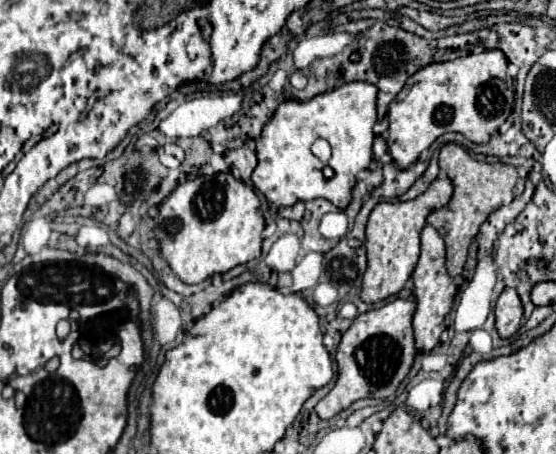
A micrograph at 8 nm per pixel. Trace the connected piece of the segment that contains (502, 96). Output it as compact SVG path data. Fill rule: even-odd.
M491 49L445 63L429 63L413 73L389 105L387 145L393 163L409 167L443 133L463 133L473 143L487 143L513 109L513 79L507 75L503 51Z

